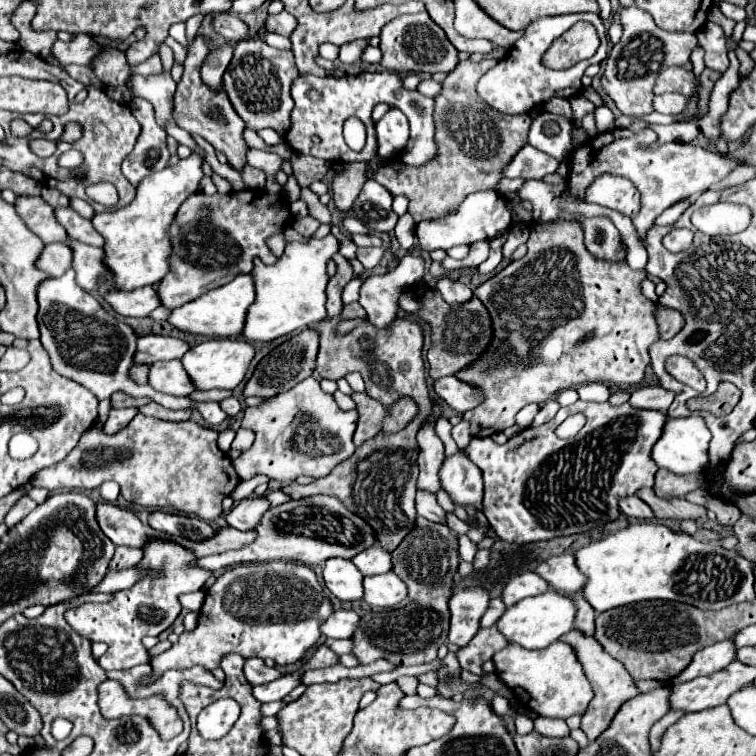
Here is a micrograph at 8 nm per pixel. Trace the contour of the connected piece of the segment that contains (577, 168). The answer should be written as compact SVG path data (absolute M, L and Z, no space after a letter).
M623 128L623 136L617 132L605 132L587 144L583 144L575 156L571 156L571 176L569 176L569 192L583 198L585 188L593 182L595 176L603 172L619 174L635 184L635 188L641 194L641 210L637 216L631 218L639 242L645 242L645 236L649 228L653 226L655 218L669 208L671 204L683 200L683 198L695 198L709 190L713 184L725 180L737 166L743 166L741 160L733 160L729 154L719 154L713 150L705 150L697 144L685 144L685 142L669 142L661 144L657 148L649 148L657 142L657 134L653 130L645 130L639 134L629 132Z

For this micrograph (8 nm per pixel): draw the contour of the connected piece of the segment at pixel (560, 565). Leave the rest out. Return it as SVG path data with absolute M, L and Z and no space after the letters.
M573 554L549 558L547 562L541 562L535 572L541 574L555 590L563 592L581 592L587 582L587 576L577 568Z

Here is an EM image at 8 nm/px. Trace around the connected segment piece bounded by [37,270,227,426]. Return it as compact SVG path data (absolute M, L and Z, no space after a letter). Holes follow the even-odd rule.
M67 270L61 278L51 278L39 286L39 328L41 328L41 344L49 354L51 366L57 374L75 380L77 384L85 386L89 392L93 392L99 400L111 398L115 392L123 392L127 396L139 398L147 396L155 400L157 404L169 408L169 410L199 410L201 416L209 426L219 426L227 420L227 414L219 406L219 402L195 402L191 398L177 398L167 396L151 386L139 386L131 380L131 368L133 368L133 356L137 350L137 362L153 364L157 360L175 360L183 358L183 354L189 350L189 344L181 338L173 336L161 336L161 334L149 334L139 338L135 330L121 322L115 314L109 314L91 294L83 292L75 284L75 272ZM101 308L101 314L99 314Z

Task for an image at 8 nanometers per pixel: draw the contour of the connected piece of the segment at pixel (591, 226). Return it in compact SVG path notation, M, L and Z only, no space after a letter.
M577 216L577 220L583 224L585 230L585 246L591 250L597 258L607 260L623 260L625 252L619 248L621 234L607 218L583 218Z

